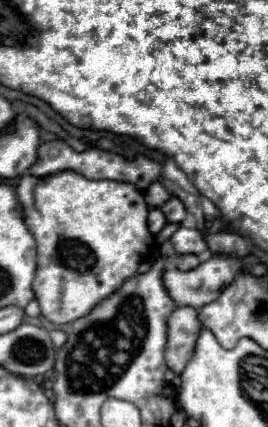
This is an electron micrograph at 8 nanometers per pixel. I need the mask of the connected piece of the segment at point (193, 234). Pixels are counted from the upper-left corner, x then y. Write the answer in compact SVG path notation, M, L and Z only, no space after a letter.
M178 228L174 234L172 234L172 244L174 244L174 250L178 254L202 254L208 250L208 244L202 236L200 230L190 230L190 228Z

